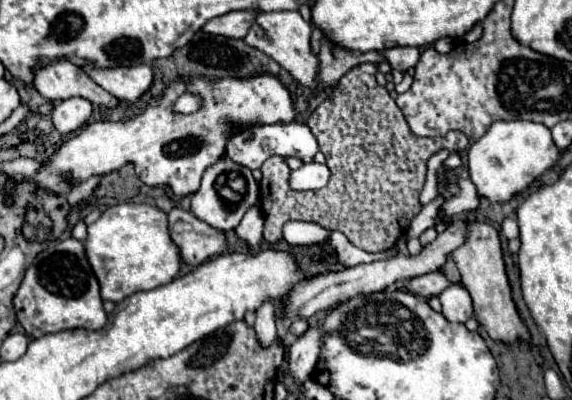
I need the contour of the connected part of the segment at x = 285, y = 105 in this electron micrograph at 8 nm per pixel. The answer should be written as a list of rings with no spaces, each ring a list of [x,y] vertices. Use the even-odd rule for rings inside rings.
[[[258,75],[252,79],[228,77],[216,83],[208,79],[190,79],[188,83],[178,79],[164,91],[162,97],[152,99],[144,113],[140,113],[132,121],[90,123],[76,137],[68,139],[48,163],[44,163],[44,169],[34,177],[34,181],[50,193],[64,195],[70,185],[64,183],[62,175],[72,177],[74,185],[78,185],[92,175],[108,175],[112,171],[118,171],[126,163],[134,163],[140,179],[146,185],[170,185],[174,195],[186,197],[200,187],[204,169],[224,155],[224,141],[228,139],[228,133],[236,131],[238,125],[264,125],[276,121],[288,123],[294,121],[294,117],[296,111],[290,93],[272,75]],[[184,91],[200,93],[204,97],[200,113],[188,117],[172,113],[176,97]]]

